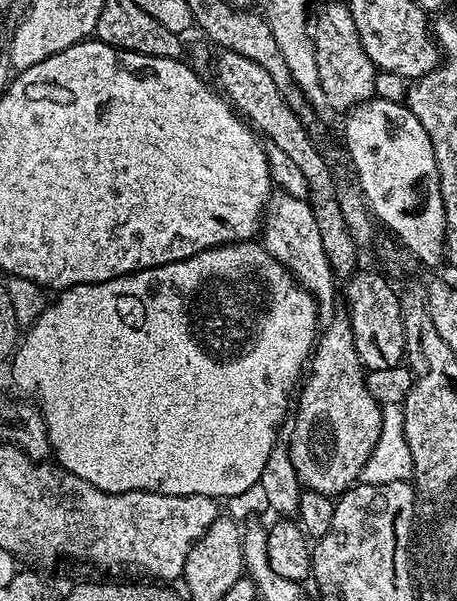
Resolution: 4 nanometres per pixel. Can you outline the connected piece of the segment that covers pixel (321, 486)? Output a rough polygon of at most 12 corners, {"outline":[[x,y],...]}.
{"outline":[[348,318],[320,332],[287,440],[309,488],[340,497],[379,441]]}

